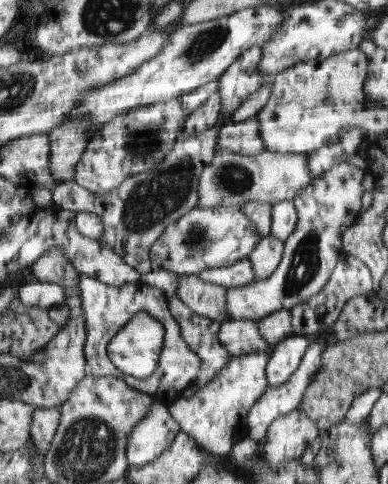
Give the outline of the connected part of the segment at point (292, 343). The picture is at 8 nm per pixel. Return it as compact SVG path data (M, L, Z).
M291 334L284 343L271 347L267 376L272 387L281 386L291 378L291 374L299 368L303 354L313 342L327 344L327 340L320 340L319 336Z

